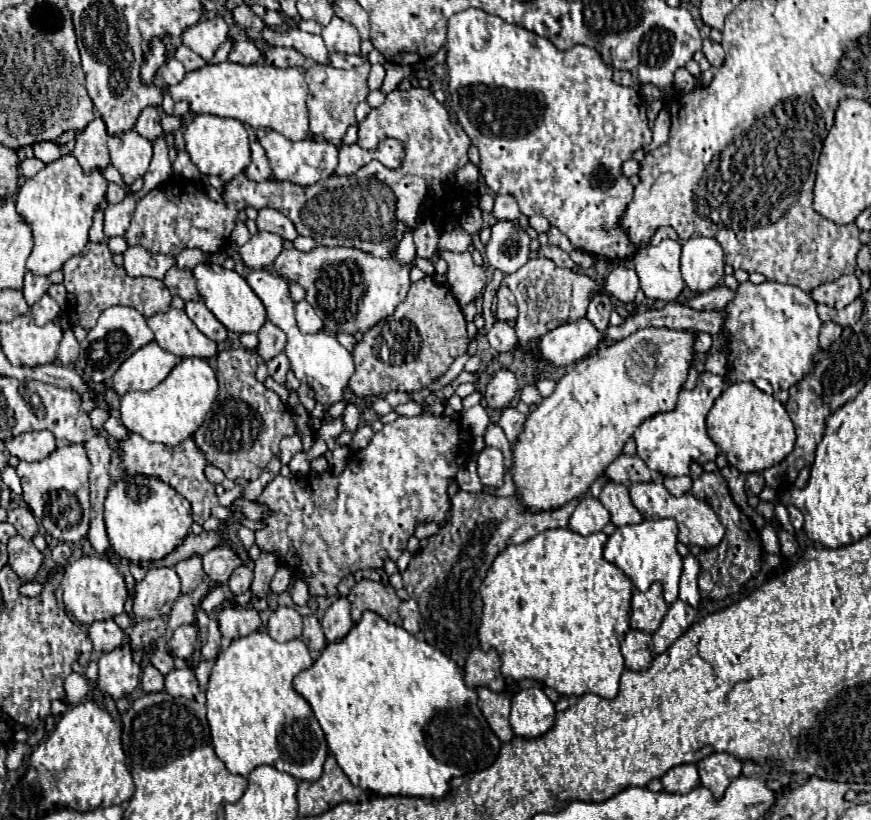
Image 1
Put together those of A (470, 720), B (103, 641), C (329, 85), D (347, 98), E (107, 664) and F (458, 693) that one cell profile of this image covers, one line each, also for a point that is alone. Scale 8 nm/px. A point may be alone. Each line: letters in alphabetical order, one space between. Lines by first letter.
A F
B
C D
E

